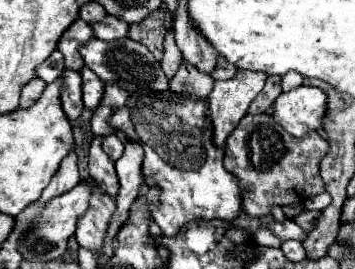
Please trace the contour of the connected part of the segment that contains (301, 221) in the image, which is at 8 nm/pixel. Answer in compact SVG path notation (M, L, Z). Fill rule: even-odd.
M303 211L303 213L299 213L293 221L299 225L299 227L303 227L303 231L311 231L311 227L315 227L315 219L319 219L319 213L317 211Z

